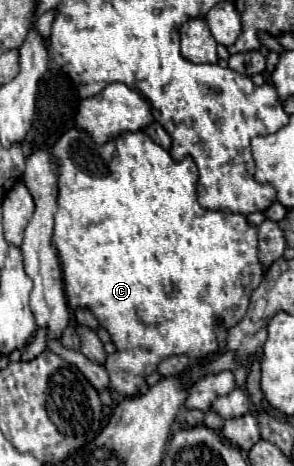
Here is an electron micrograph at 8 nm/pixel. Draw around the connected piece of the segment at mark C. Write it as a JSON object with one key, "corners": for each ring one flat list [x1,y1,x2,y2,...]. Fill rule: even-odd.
{"corners":[[73,128,69,132,65,132,55,144,53,144,53,156,57,156,57,164,61,164,61,168,57,168,57,178,59,178,59,194,57,194,57,212,55,212,55,228,53,228,53,244,57,248,59,254,59,262,63,268,63,284,65,284,65,296,67,296,67,304,71,310,75,308,89,308,95,318,99,320,99,324,105,326,105,330,111,334,117,352,109,356,109,360,105,362,107,372,111,374,111,388,123,396,135,396,139,394,139,388,145,384,145,376,155,372,157,364,171,356,171,354,187,354,187,356,195,356,195,358,205,358,213,352,217,352,217,336,215,336,215,322,219,318,223,318,225,326,231,328,235,326,247,312,249,306,249,296,253,290,253,278,255,282,261,280,265,268,259,264,257,258,257,228,251,226,247,222,245,216,241,214,223,214,223,212,215,212,215,210,207,210,203,206,199,206,197,202,197,166,191,158,185,158,181,162,173,160,171,154,167,150,163,150,159,144,155,144,143,130,139,132,123,132,117,138,105,142,105,144,95,144,93,138,81,130,81,128]]}

